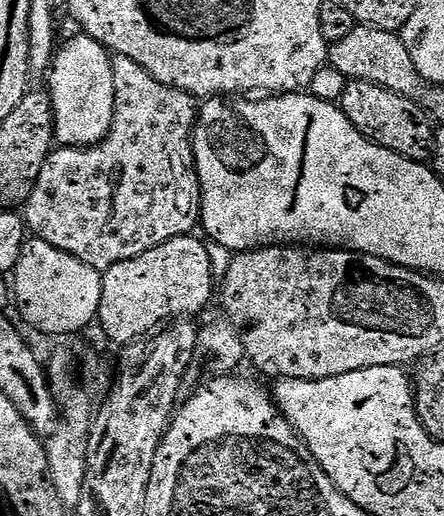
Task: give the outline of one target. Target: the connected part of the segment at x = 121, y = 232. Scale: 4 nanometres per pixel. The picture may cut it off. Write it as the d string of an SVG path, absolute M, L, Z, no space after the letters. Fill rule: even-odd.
M121 53L112 57L112 70L114 71L114 91L116 92L116 110L110 131L97 142L96 145L87 147L56 147L48 154L44 161L42 171L36 180L34 191L22 206L22 216L27 232L32 237L41 237L46 243L82 259L82 263L90 263L90 267L101 271L109 269L114 263L134 259L162 243L175 237L186 237L193 232L192 228L200 225L200 180L196 170L196 156L192 150L192 130L196 127L198 105L192 94L184 93L181 89L170 87L154 75L146 72L134 59L126 59Z

